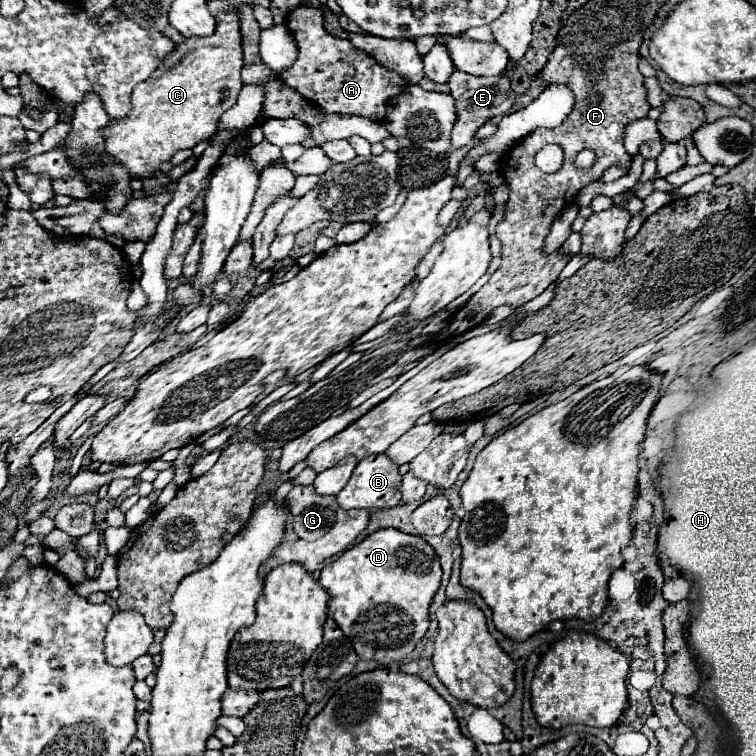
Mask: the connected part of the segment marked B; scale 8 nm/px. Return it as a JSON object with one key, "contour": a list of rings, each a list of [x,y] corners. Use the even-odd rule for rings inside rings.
{"contour":[[[385,453],[369,455],[359,461],[349,483],[339,491],[337,503],[343,509],[367,509],[367,511],[395,507],[401,503],[401,479],[403,479],[403,475],[399,473],[399,465],[393,463]]]}

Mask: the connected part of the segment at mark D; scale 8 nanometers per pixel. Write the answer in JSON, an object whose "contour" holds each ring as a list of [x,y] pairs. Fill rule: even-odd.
{"contour":[[[379,529],[367,535],[361,543],[347,549],[321,569],[319,585],[329,593],[329,613],[341,631],[353,643],[357,655],[367,661],[387,665],[409,655],[417,641],[429,629],[429,605],[441,583],[441,565],[435,549],[419,535],[409,535],[399,529]]]}

